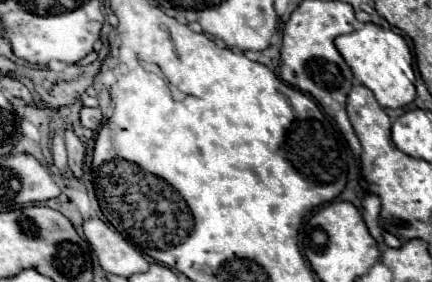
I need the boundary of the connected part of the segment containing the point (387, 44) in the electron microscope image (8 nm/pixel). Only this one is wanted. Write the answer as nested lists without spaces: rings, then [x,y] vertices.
[[[365,24],[363,28],[337,36],[335,46],[353,70],[353,76],[367,86],[377,102],[383,108],[401,108],[415,100],[415,72],[413,72],[413,56],[405,42],[405,38],[389,28],[381,28],[377,24]]]

